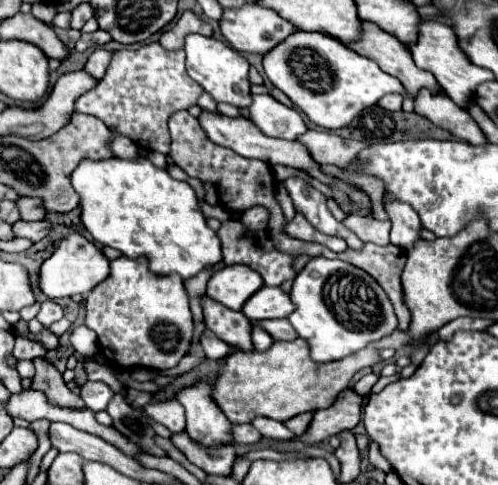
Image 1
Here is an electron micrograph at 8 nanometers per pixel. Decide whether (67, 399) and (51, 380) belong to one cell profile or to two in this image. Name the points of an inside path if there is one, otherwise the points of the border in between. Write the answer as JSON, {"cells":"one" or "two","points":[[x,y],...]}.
{"cells":"one","points":[[58,390]]}

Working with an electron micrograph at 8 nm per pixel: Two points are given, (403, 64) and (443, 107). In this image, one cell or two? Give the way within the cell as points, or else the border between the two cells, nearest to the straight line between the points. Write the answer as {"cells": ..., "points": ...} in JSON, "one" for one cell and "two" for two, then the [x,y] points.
{"cells":"two","points":[[414,98],[419,94],[419,91],[422,88],[427,88],[433,95],[438,95],[442,93]]}

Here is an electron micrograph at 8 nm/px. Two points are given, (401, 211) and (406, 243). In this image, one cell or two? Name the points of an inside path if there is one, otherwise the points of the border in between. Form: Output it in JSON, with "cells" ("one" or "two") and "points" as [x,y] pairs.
{"cells":"one","points":[[399,225]]}

